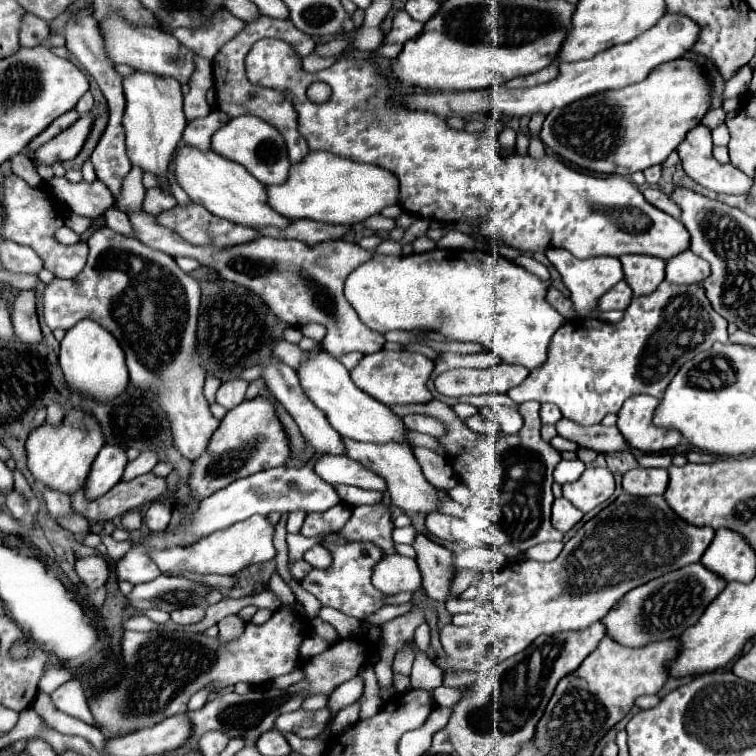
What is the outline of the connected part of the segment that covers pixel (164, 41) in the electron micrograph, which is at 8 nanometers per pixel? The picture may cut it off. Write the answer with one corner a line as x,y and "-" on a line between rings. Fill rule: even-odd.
112,14
112,18
108,16
108,20
102,24
102,36
104,36
106,48
108,48
108,56
116,64
128,64
140,72
170,76
182,84
186,84
190,80
192,72
196,68
194,66
196,54
192,54
192,50
188,50
186,46
180,46
180,42
176,42
174,36
170,36
158,28
126,24
118,14

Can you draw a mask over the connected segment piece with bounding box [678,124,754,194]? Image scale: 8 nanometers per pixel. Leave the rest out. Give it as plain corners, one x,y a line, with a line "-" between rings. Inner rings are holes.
698,124
694,126
684,142
678,146
678,154
680,154
680,160
682,160
682,166
684,166
684,172
694,180
698,182
700,186
704,188
710,188
714,192
722,192
722,194
748,194
750,188
752,188
752,182
754,178
744,174
742,170
736,170
736,166
732,166
730,162
728,164
720,164
714,156
712,156
712,134
710,134
710,128
704,126
704,124

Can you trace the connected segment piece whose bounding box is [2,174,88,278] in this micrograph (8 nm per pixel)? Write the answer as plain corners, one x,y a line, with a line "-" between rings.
12,174
4,180
4,210
6,210
6,220
2,226
2,234
6,240
34,248
44,260
44,266
52,270
58,278
74,278
76,274
82,272
88,256
86,246
82,242
74,246
60,246
60,242
56,242
54,234
60,226
64,226
64,220
56,214
56,208
52,206
44,190
32,188
22,178

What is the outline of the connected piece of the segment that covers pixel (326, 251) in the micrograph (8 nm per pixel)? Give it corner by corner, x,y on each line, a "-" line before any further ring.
132,210
128,216
134,228
134,236
144,242
146,246
160,250
170,256
192,256
202,266
212,266
218,274
228,280
252,290
276,318
288,322
290,326
304,326
310,322
326,326
326,336
322,340
322,348
332,356
340,358
348,352
362,352
372,354
382,350
384,336
368,330
364,322
360,322
354,308
344,298
344,280
346,276
356,270
356,266
372,260
376,252
364,250
362,246
348,242
348,240
332,240
308,246
300,240
282,240
282,238
268,238
262,236
254,242
244,246
232,246
224,250
216,250
210,246
192,246
184,242
176,232
160,226
154,214
144,210

